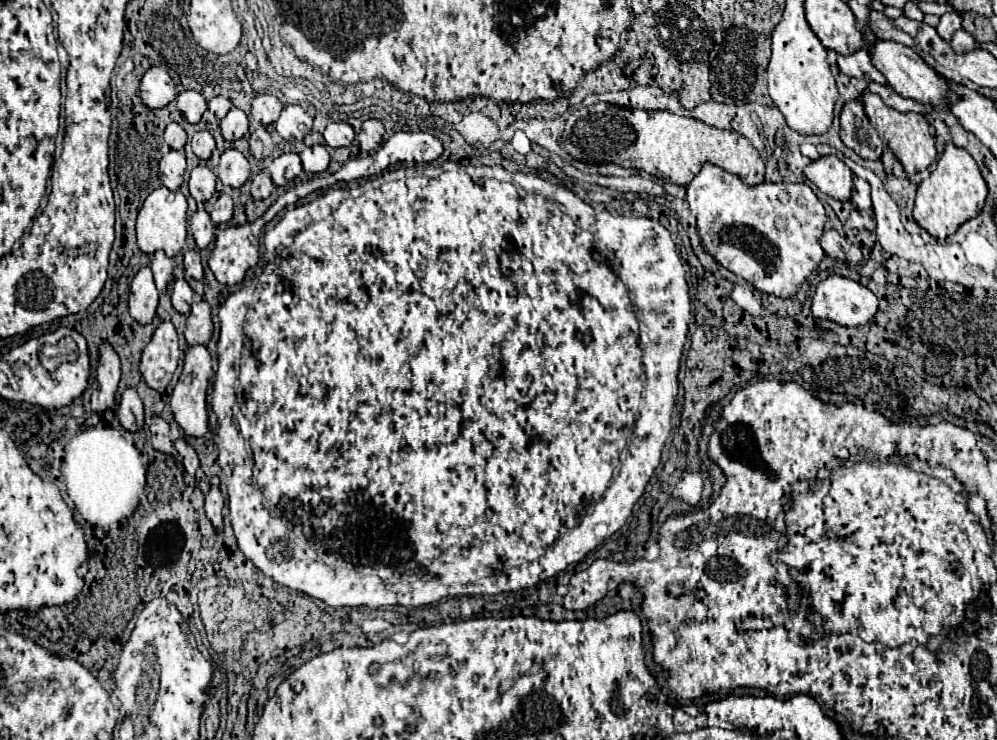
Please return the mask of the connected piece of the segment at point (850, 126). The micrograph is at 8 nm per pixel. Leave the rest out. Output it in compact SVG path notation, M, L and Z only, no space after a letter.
M850 101L844 105L840 113L840 127L840 137L846 147L850 147L862 159L880 159L884 147L882 139L870 125L860 101Z

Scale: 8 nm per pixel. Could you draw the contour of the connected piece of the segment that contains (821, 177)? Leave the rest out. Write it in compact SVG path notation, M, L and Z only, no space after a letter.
M824 155L804 167L804 177L822 193L838 201L848 201L852 195L852 171L836 155Z

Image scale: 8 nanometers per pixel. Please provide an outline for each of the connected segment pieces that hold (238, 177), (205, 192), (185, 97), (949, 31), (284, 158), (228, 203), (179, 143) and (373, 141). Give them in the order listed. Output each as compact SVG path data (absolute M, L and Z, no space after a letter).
M226 149L220 157L218 165L218 179L228 187L240 187L250 175L250 163L244 153L236 149Z
M198 165L190 171L190 195L196 199L196 203L208 201L216 191L216 175L206 165Z
M186 89L178 95L178 111L184 115L184 119L188 123L198 123L204 115L204 111L208 109L206 105L206 99L202 97L200 91L194 91L194 89Z
M950 11L950 13L946 13L946 15L940 17L940 23L938 23L936 31L938 31L938 35L940 35L942 39L950 41L950 37L954 35L954 31L958 31L960 27L962 27L962 17L960 17L960 13Z
M284 153L278 159L274 159L268 169L270 169L274 185L282 187L282 185L288 185L290 181L294 181L302 173L302 163L296 153Z
M222 193L214 205L214 211L210 213L214 223L226 223L232 217L232 197Z
M170 123L170 125L166 127L164 141L166 141L172 149L184 149L184 145L186 145L186 131L184 131L178 123Z
M368 119L362 123L356 141L360 147L378 147L382 143L382 137L384 137L384 125L378 119Z

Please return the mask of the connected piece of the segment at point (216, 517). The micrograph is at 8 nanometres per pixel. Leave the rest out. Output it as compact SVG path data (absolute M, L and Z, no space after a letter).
M212 485L210 487L210 493L206 495L206 515L208 519L212 521L212 525L216 527L216 531L222 529L222 509L224 509L224 497L220 493L220 487L218 485Z

